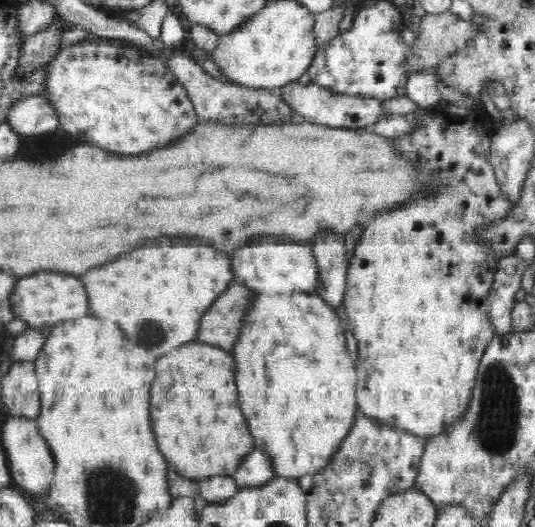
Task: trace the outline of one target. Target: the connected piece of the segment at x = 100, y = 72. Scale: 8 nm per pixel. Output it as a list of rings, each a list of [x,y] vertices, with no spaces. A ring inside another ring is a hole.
[[[78,42],[62,47],[48,63],[48,86],[44,97],[57,109],[60,129],[78,138],[78,142],[92,143],[111,153],[142,155],[188,135],[199,123],[187,90],[172,73],[162,62],[148,58],[148,55],[140,56],[136,46],[116,48],[110,44]]]

